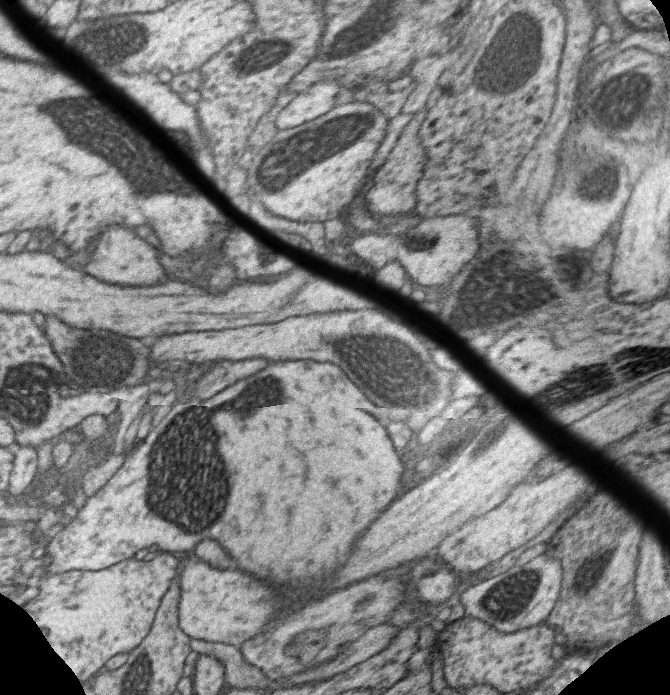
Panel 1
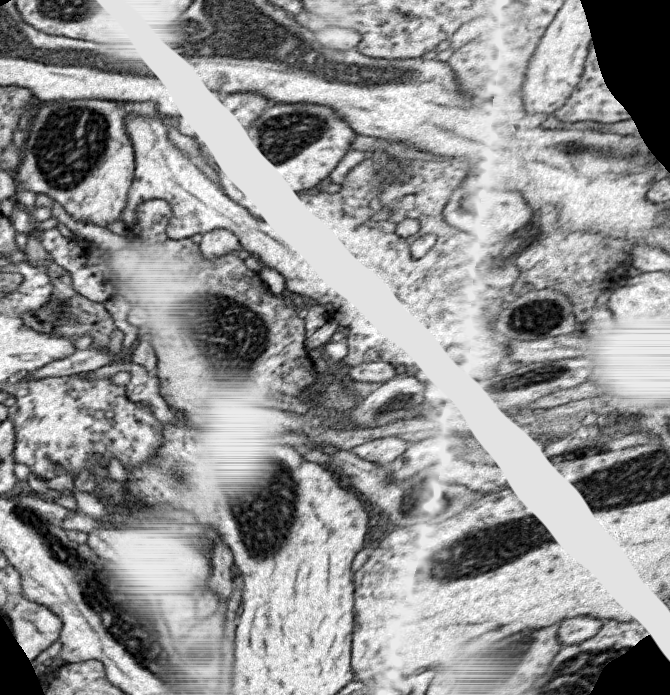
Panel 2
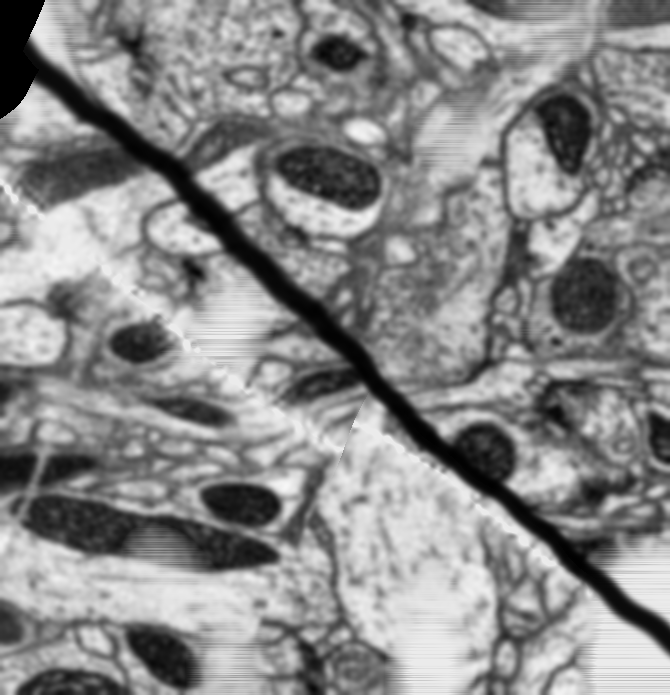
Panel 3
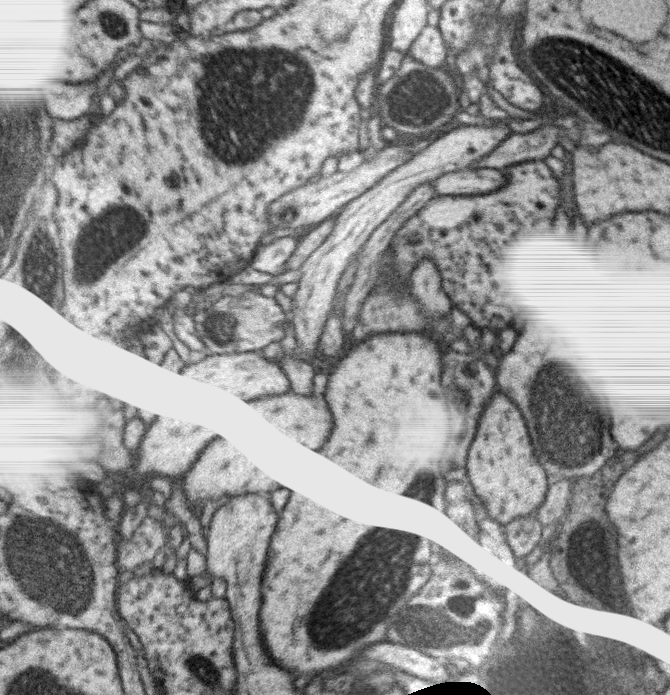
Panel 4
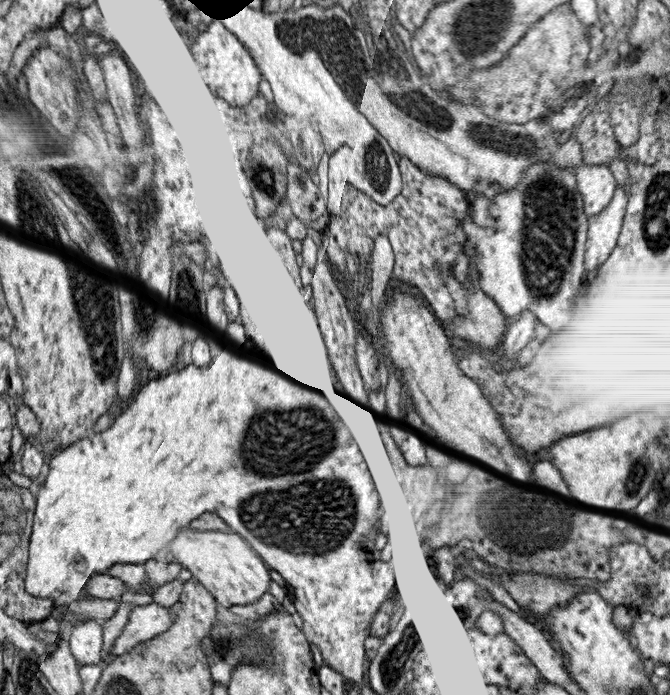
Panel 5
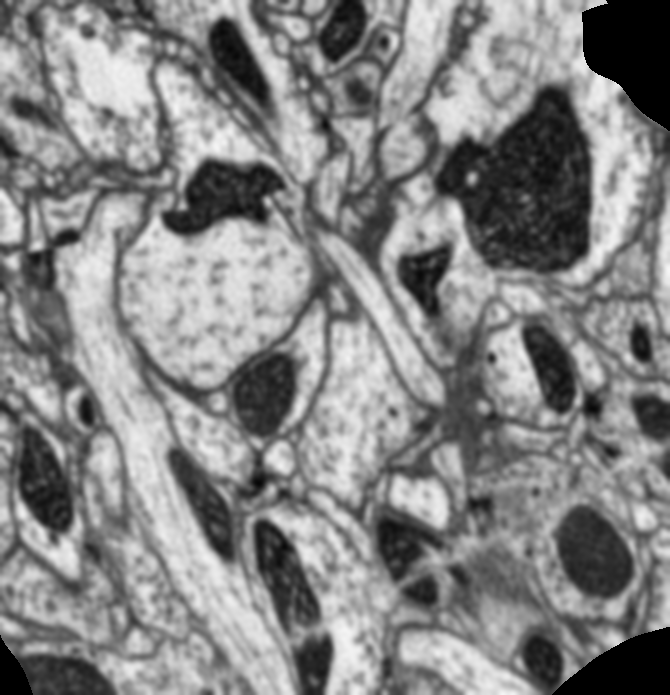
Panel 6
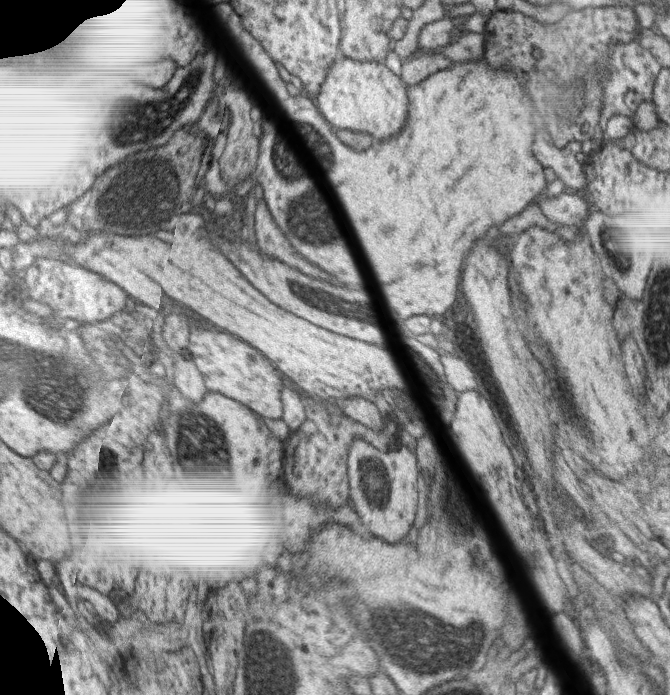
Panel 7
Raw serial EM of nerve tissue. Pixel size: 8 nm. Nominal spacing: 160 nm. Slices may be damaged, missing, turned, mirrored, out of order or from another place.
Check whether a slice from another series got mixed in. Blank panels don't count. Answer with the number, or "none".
4

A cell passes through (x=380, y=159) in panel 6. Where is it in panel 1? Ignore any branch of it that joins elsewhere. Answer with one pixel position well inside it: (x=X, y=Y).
(x=119, y=256)

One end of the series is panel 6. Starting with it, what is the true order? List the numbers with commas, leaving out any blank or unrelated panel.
6, 1, 7, 5, 3, 2

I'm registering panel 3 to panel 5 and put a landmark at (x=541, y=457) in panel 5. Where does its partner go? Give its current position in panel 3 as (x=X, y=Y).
(x=512, y=236)

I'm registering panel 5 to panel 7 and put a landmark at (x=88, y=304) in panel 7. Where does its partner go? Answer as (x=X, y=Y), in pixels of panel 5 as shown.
(x=581, y=457)

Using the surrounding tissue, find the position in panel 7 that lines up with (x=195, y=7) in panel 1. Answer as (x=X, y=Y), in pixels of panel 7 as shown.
(x=27, y=541)

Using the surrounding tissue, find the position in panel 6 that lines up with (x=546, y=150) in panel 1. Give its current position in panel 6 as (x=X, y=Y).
(x=511, y=583)

